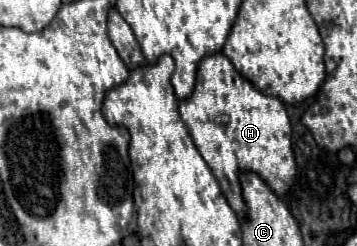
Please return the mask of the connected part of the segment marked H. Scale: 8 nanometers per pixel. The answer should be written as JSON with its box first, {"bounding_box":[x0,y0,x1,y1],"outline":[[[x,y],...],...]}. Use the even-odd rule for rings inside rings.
{"bounding_box":[179,52,297,220],"outline":[[[223,52],[209,54],[201,60],[191,96],[179,100],[179,114],[239,220],[245,216],[239,172],[259,174],[279,196],[293,184],[297,164],[291,150],[291,124],[283,102],[259,92],[235,70]]]}

